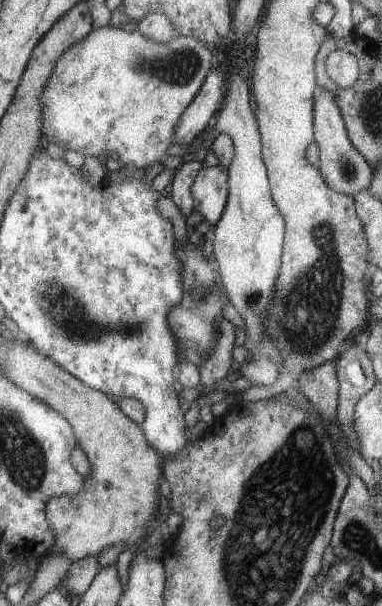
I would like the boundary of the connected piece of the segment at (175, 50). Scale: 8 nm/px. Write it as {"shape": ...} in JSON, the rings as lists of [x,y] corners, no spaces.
{"shape":[[[108,25],[103,28],[93,29],[84,39],[81,39],[77,44],[72,45],[68,51],[65,51],[61,59],[53,67],[49,80],[45,85],[45,90],[41,95],[44,136],[48,138],[48,141],[59,142],[65,150],[79,151],[84,157],[94,156],[100,159],[108,155],[108,153],[117,153],[119,156],[118,163],[122,167],[132,170],[145,170],[150,176],[155,172],[159,173],[162,171],[162,161],[166,157],[170,157],[166,151],[170,149],[170,145],[173,145],[173,136],[177,131],[181,117],[189,109],[189,105],[194,99],[197,98],[203,83],[216,66],[215,58],[211,46],[190,36],[175,35],[168,43],[164,43],[144,35],[138,27],[133,31],[126,31],[120,27],[110,27]]]}

